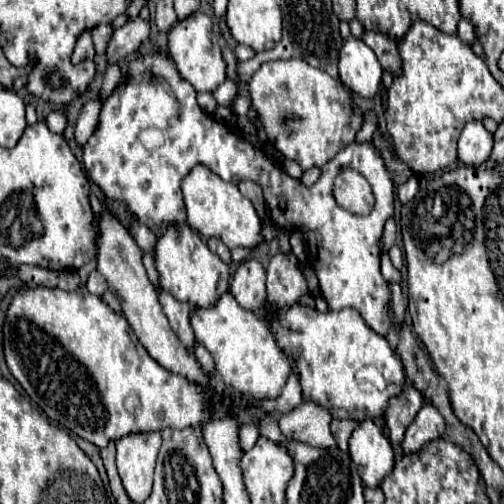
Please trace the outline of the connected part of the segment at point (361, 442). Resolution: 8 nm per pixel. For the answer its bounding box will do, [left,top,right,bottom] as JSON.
[350,420,394,488]

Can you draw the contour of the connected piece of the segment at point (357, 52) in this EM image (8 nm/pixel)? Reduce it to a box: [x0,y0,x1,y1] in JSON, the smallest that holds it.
[340,38,382,98]

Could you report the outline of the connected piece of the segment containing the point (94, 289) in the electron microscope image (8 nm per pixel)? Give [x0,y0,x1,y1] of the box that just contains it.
[88,270,108,296]

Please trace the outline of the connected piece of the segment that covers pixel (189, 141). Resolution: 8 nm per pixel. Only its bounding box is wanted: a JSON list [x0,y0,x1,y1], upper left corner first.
[84,52,394,336]

